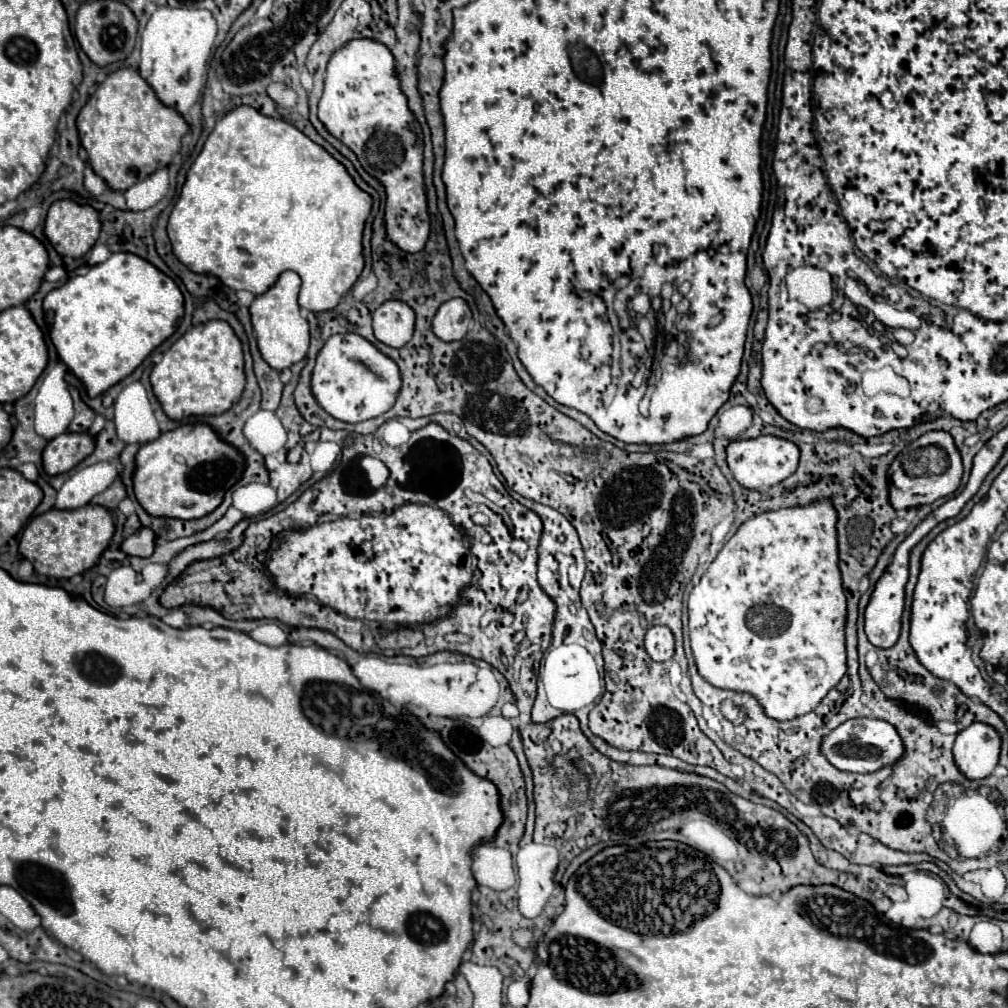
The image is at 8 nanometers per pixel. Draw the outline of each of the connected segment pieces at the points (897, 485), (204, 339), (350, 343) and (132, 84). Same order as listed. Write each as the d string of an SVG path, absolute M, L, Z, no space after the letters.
M928 431L908 443L890 465L890 503L894 509L908 509L934 503L940 497L952 495L960 487L962 457L948 431Z
M214 319L214 321L200 323L200 325L192 327L190 331L186 331L164 353L164 359L158 365L154 365L152 375L150 375L150 383L152 383L154 395L158 397L164 413L174 421L182 421L190 415L220 415L240 399L240 395L244 391L244 385L246 385L242 343L240 343L240 339L236 337L236 333L232 331L232 327L226 321Z
M356 333L332 335L320 349L312 373L312 393L320 407L334 419L346 423L360 423L390 411L398 399L400 387L402 375L396 361Z
M132 67L116 69L98 85L78 115L82 147L94 171L114 189L126 191L130 185L144 181L156 169L164 169L180 151L182 137L190 131L188 121L164 105L154 89Z

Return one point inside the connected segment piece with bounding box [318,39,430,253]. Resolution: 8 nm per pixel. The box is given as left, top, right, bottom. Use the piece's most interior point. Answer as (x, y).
(362, 105)

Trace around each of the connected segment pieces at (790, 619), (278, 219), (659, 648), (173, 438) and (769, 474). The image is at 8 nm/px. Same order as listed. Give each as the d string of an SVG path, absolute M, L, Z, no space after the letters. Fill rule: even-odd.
M830 499L826 501L812 501L804 507L784 507L778 511L766 511L760 513L748 521L744 521L738 531L728 539L728 543L722 547L718 557L710 563L710 567L704 571L702 579L688 597L688 613L690 613L690 643L692 653L696 657L696 667L700 675L710 681L712 685L720 689L734 689L734 691L748 691L752 693L760 705L764 707L766 715L778 721L794 719L800 715L806 715L816 709L816 705L828 695L832 687L840 683L840 679L846 675L846 639L844 639L844 627L846 627L846 595L842 589L842 575L838 567L838 513L834 509L834 503Z
M242 105L216 123L202 153L190 167L180 199L168 219L168 237L174 255L188 269L216 275L234 291L246 289L252 295L262 295L282 271L294 271L302 279L300 308L321 313L340 303L364 269L362 233L370 211L372 197L354 183L346 167L324 147L316 145L294 125Z
M656 625L646 633L646 653L654 661L668 661L674 655L674 635L668 627Z
M186 423L140 447L136 455L134 493L140 505L154 517L198 519L212 513L224 501L226 491L242 479L244 469L246 459L242 453L232 445L226 445L210 425ZM196 465L198 477L190 477L196 475Z
M761 435L756 438L732 441L727 446L726 453L728 453L728 467L734 479L746 489L770 487L770 485L776 485L788 479L796 471L798 457L800 457L800 449L796 447L796 443L774 435Z

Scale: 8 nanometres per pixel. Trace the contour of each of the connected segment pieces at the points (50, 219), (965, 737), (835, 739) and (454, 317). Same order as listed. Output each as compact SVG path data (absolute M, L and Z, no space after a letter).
M60 199L50 205L44 233L62 257L82 257L100 235L100 215L92 205Z
M972 723L962 729L954 743L954 761L968 779L984 779L998 765L1002 739L992 725Z
M862 717L862 719L848 719L840 727L836 727L830 735L826 735L822 741L822 753L834 767L842 771L874 773L882 769L882 765L894 765L894 761L902 759L904 745L902 737L898 737L898 731L890 723Z
M450 299L440 305L434 321L432 331L442 341L458 341L466 335L472 321L472 311L464 299Z

